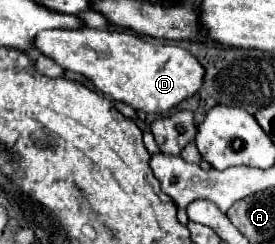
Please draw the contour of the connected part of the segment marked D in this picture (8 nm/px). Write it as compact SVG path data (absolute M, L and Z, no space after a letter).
M58 28L38 32L34 48L52 58L64 70L78 72L114 102L124 102L134 110L164 114L202 86L202 66L184 48L166 42L148 42L132 32L108 28Z

